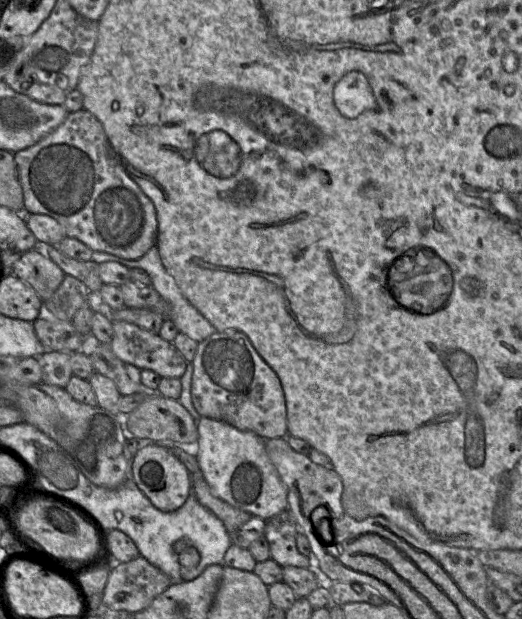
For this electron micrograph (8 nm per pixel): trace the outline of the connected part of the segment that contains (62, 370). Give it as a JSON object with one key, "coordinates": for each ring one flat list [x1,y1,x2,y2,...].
{"coordinates":[[46,350,40,355,38,360,43,371,42,382,65,388,73,376,71,353]]}

